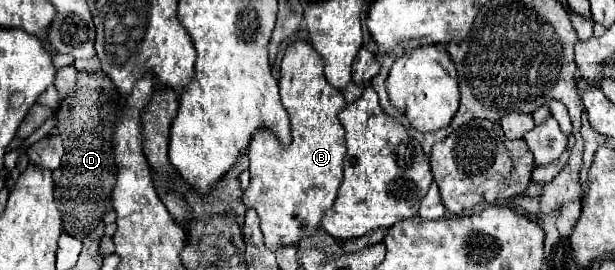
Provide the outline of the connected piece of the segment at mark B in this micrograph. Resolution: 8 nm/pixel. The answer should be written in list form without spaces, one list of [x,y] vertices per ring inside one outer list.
[[[294,42],[288,46],[282,66],[280,66],[280,98],[282,104],[288,110],[290,118],[290,130],[292,130],[292,144],[288,148],[282,148],[268,130],[256,130],[252,136],[248,158],[250,158],[250,184],[242,196],[246,206],[252,206],[260,216],[260,228],[264,234],[264,242],[268,250],[276,252],[282,246],[296,246],[302,238],[312,236],[324,212],[334,204],[334,198],[338,194],[340,182],[342,182],[342,164],[346,156],[346,138],[344,128],[338,122],[338,112],[344,110],[346,100],[344,96],[326,82],[324,78],[324,62],[318,56],[318,52],[308,42]]]

